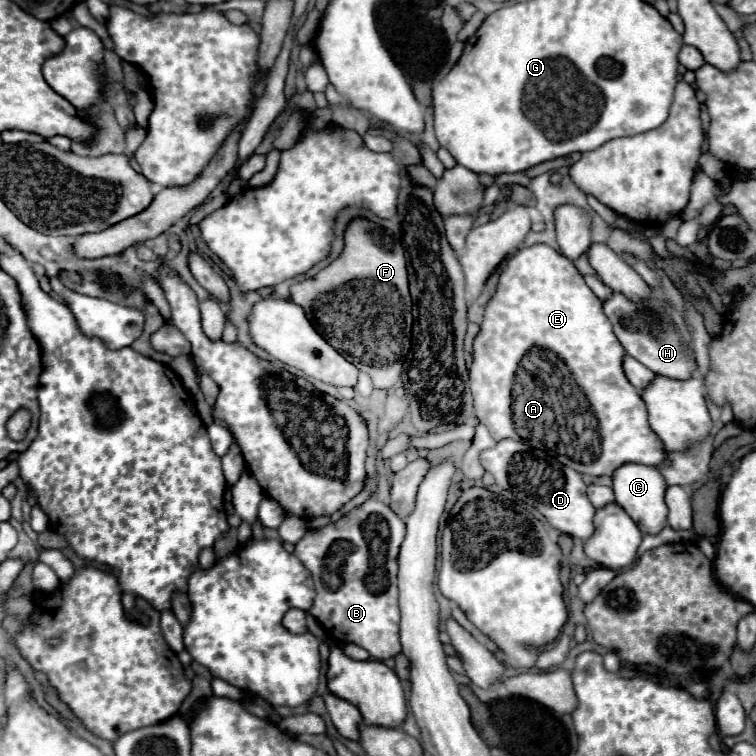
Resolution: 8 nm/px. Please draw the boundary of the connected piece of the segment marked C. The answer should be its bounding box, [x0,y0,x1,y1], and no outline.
[614,463,666,535]

